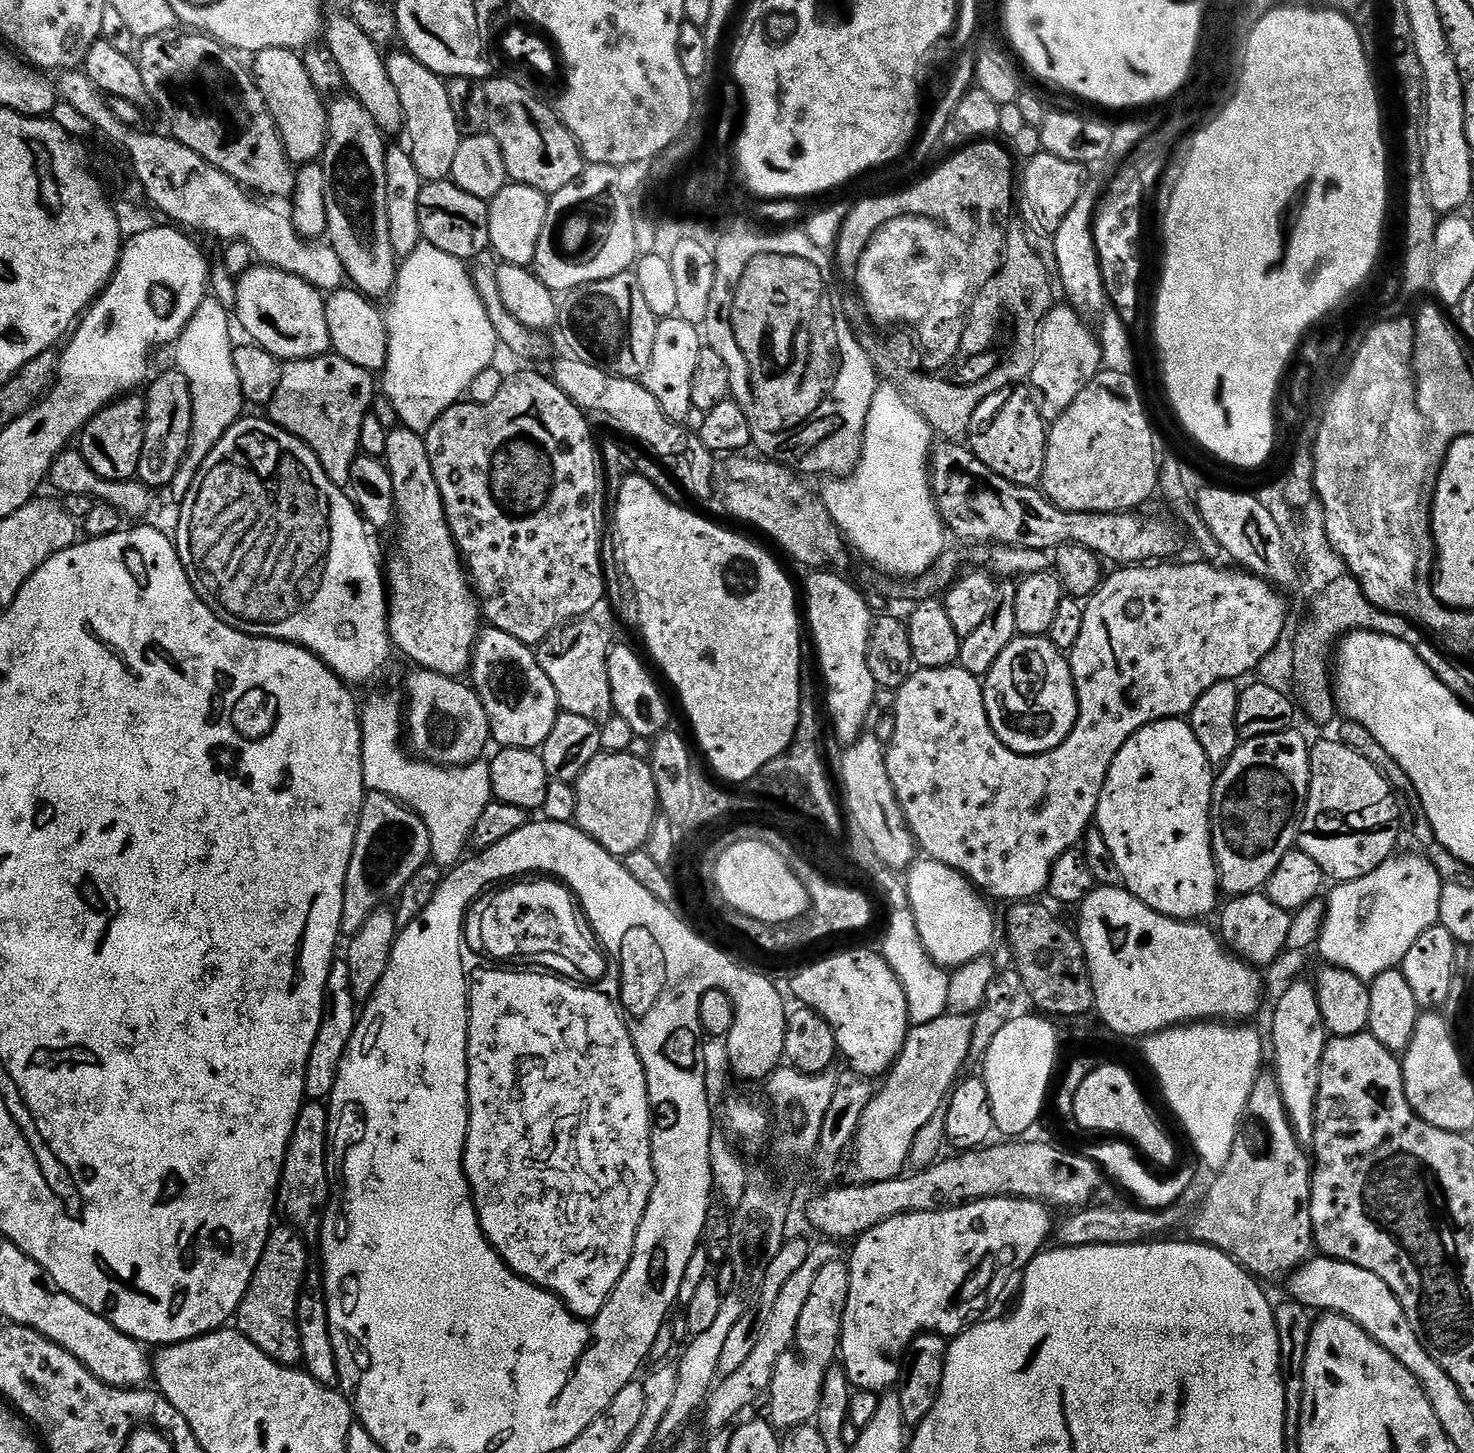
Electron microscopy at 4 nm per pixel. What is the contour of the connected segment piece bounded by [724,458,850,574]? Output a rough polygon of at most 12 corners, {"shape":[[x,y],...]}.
{"shape":[[732,458],[724,504],[808,570],[847,573],[823,499],[774,460]]}

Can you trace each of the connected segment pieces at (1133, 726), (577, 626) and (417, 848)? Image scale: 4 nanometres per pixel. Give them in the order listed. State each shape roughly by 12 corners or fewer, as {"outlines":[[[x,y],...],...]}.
{"outlines":[[[1120,566],[1037,756],[981,679],[915,669],[883,762],[919,851],[1035,901],[1118,750],[1257,671],[1262,577]],[[581,618],[538,655],[561,709],[602,726],[614,715],[614,639]],[[415,812],[360,817],[340,930],[395,901],[432,855]]]}

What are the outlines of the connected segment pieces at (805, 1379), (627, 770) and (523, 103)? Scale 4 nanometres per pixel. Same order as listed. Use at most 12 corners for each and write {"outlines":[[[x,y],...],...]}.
{"outlines":[[[850,1270],[819,1271],[766,1393],[773,1428],[815,1417],[838,1360]],[[593,758],[575,825],[611,856],[647,845],[658,817],[651,763]],[[485,79],[507,179],[545,194],[586,167],[580,144],[519,79]]]}

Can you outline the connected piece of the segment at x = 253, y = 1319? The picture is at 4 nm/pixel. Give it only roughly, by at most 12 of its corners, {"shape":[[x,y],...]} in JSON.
{"shape":[[293,1227],[269,1233],[234,1324],[262,1354],[304,1358],[297,1302],[310,1257]]}

